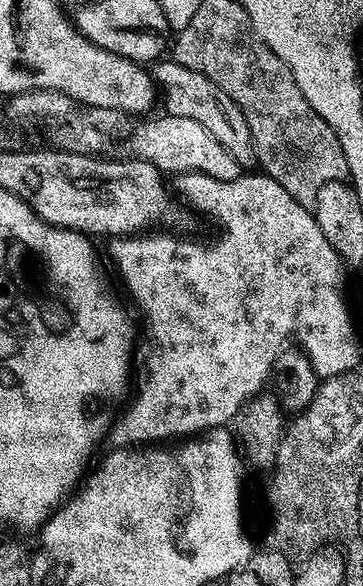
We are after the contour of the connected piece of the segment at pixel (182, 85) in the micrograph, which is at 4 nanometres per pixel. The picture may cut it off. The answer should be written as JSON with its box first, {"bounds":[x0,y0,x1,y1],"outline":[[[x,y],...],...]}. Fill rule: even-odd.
{"bounds":[152,58,255,169],"outline":[[[172,58],[159,59],[153,65],[152,75],[161,95],[162,92],[166,95],[165,111],[169,115],[200,122],[200,126],[204,126],[204,130],[208,130],[208,134],[212,134],[212,138],[216,138],[220,146],[224,146],[224,150],[236,158],[239,169],[255,167],[254,139],[248,130],[248,122],[244,122],[244,114],[240,114],[240,106],[236,106],[236,102],[232,102],[232,98],[228,98],[228,94],[224,94],[216,82],[204,78],[204,74],[196,70],[188,70],[188,66],[180,66]]]}

